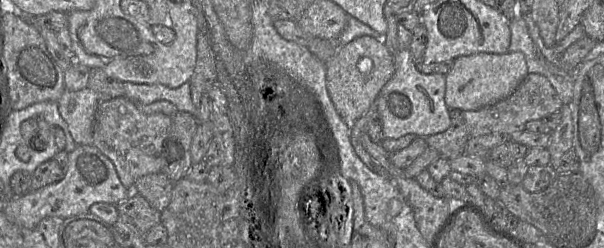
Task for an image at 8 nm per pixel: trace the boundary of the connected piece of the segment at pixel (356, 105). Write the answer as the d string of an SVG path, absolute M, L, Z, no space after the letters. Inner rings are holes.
M360 36L339 47L326 63L326 85L336 111L347 125L363 116L395 73L394 56L372 36Z

